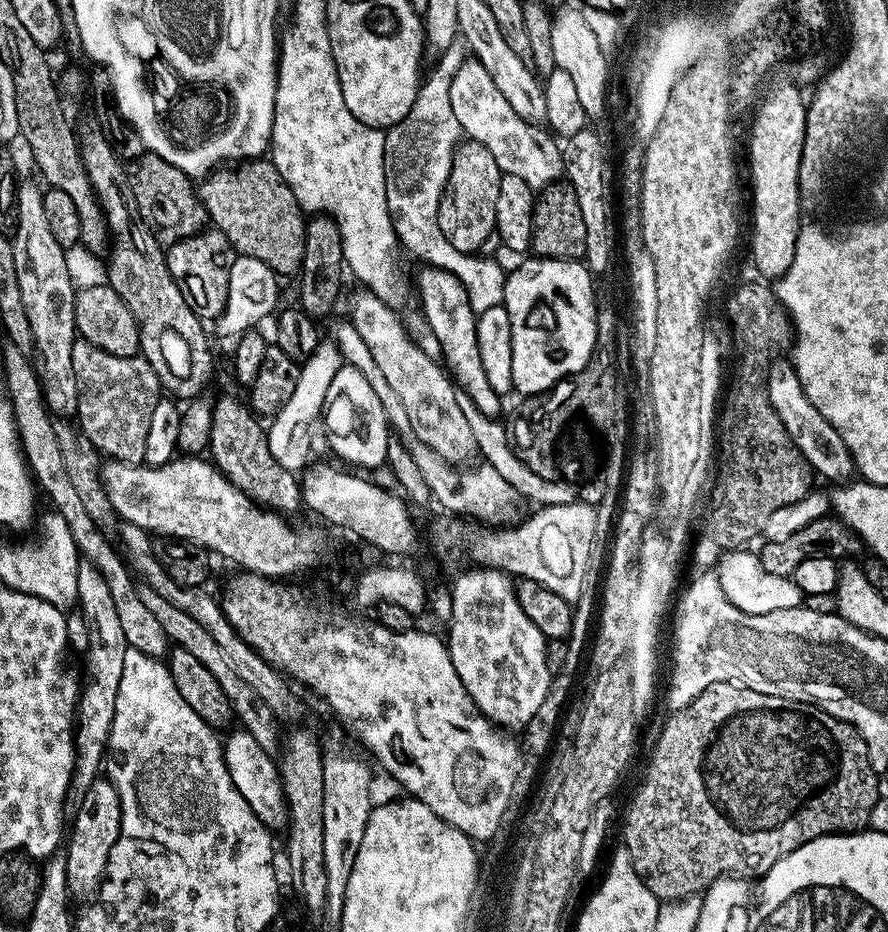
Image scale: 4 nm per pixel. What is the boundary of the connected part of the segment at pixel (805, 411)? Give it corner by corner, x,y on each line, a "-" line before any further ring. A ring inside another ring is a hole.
773,363
768,373
768,397
774,410
782,418
782,424
786,426
786,432
790,434
794,446
798,446
802,458
806,458
806,462
817,477
825,476
828,480
840,480
836,482
848,482
853,479
856,463
852,460
846,442
842,442
842,434
838,434
838,430
834,430
834,426
830,426
830,422
822,418
822,414
818,414
810,398
806,398
796,369
791,363

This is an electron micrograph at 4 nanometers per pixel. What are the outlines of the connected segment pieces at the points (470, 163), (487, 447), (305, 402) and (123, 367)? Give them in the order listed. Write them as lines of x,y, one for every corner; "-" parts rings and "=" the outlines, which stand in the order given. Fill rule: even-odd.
470,139
457,144
438,214
442,234
455,249
476,254
488,239
493,239
501,175
498,162
494,162
494,154
490,154
486,146
=
457,391
457,400
459,409
462,410
463,414
466,414
466,419
470,422
476,451
480,456
484,455
483,463
489,468
498,470
498,474
502,474
502,478
506,478
506,482
510,482
510,486
516,491
517,497
523,498
525,496
526,499
533,500
533,505
536,506
577,503
578,493
573,485
562,480
542,478
542,474
534,474
534,470
530,470
530,466
524,464
515,447
510,443
510,436
505,425
503,428
497,417
482,414
482,410
478,410
478,406
474,406
474,402
462,391
=
322,342
310,354
310,358
300,364
298,386
294,386
294,395
286,401
286,406
271,417
267,425
270,454
274,454
274,462
290,473
300,474
308,467
312,456
312,427
317,427
326,404
326,394
330,390
330,382
334,382
334,374
342,367
342,357
335,343
=
80,338
74,346
74,374
78,378
80,395
75,415
80,416
78,427
84,431
86,438
90,438
96,451
105,457
121,460
124,464
140,464
146,450
146,434
150,434
150,418
154,414
154,406
162,399
162,385
150,362
140,354
116,357

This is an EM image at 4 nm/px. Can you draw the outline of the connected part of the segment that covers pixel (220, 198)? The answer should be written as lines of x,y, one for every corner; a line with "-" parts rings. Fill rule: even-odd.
253,158
251,160
239,161
238,166
220,166
208,173
207,177
201,179
198,184
200,193
200,201
202,206
208,211
208,219
211,227
215,231
226,234
226,238
232,244
233,253
249,256
250,258
258,258
262,262
266,262
266,266
270,266
277,274
277,277
285,278
284,276
295,277
299,273
304,263
304,226
306,223
305,209
300,207
300,201
294,198
294,194
290,190
290,186
286,186
286,182
282,178
282,174
278,174
278,170
268,158

